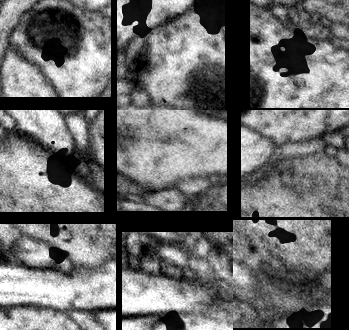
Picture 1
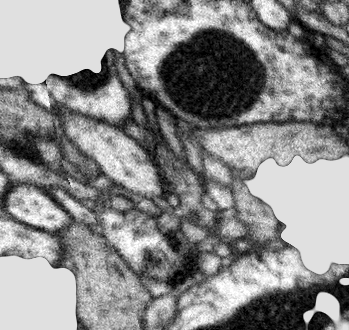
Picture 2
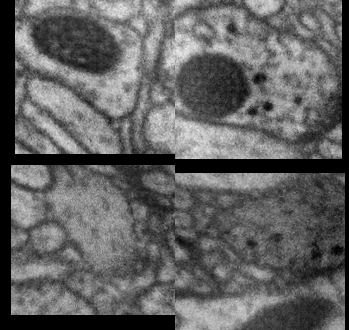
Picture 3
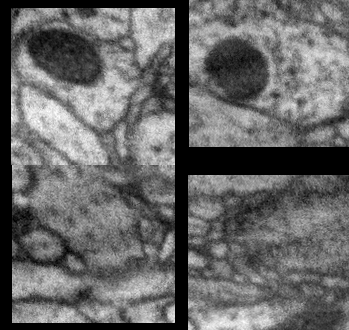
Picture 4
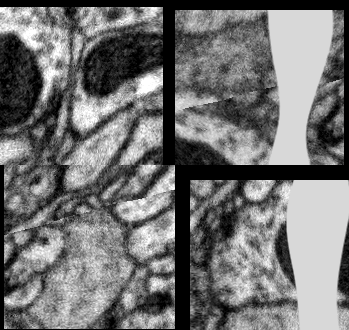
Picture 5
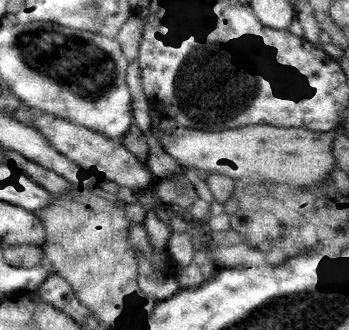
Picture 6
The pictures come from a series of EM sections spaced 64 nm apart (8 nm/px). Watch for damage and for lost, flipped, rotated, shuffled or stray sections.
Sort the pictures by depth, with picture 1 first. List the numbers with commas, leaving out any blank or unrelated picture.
1, 4, 3, 6, 5, 2

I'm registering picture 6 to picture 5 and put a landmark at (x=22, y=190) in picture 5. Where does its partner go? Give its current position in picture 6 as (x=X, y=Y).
(x=199, y=195)

